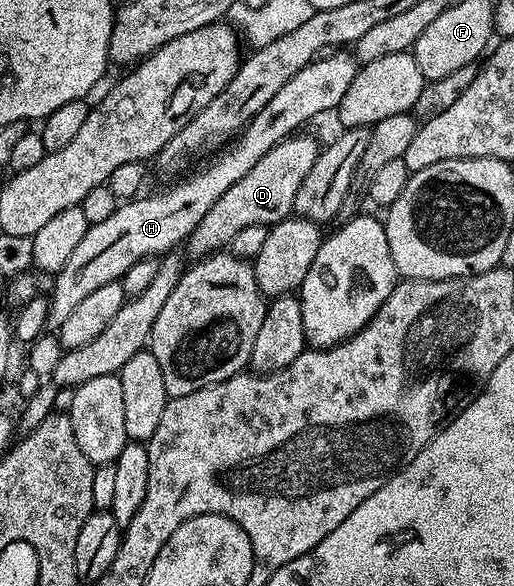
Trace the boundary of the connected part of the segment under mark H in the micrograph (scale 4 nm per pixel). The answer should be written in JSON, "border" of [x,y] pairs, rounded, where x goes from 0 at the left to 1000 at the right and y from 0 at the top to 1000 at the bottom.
{"border":[[[652,87],[642,94],[623,96],[578,121],[578,128],[570,128],[570,135],[562,135],[562,142],[554,142],[554,148],[547,148],[547,155],[539,155],[539,162],[531,162],[531,169],[523,169],[523,176],[516,176],[508,189],[500,189],[496,201],[473,215],[461,237],[440,249],[444,254],[405,288],[375,297],[304,336],[272,333],[241,341],[224,355],[220,367],[212,367],[212,374],[171,384],[158,416],[142,427],[142,435],[134,435],[126,456],[105,468],[107,488],[95,498],[89,560],[113,565],[126,544],[142,538],[142,524],[152,524],[171,503],[181,503],[189,490],[204,490],[204,483],[237,476],[243,462],[259,456],[259,449],[346,427],[372,403],[383,381],[399,374],[407,353],[414,353],[414,346],[422,346],[422,340],[430,340],[430,333],[438,333],[438,326],[446,326],[446,319],[453,319],[461,305],[484,299],[488,287],[512,266],[523,265],[529,251],[588,222],[582,218],[595,206],[605,206],[642,186],[644,191],[658,188],[698,114],[700,109],[683,87]]]}

